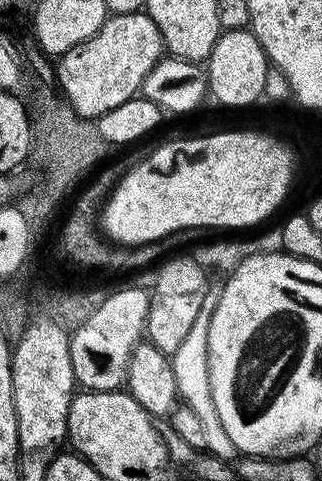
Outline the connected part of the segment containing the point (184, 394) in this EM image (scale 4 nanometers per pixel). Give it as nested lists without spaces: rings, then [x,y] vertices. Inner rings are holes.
[[[206,295],[200,306],[200,314],[196,314],[196,319],[192,322],[184,342],[180,342],[180,347],[176,349],[174,356],[170,357],[170,365],[172,374],[176,374],[176,390],[179,401],[195,411],[204,429],[205,451],[209,452],[211,456],[230,462],[235,459],[236,449],[232,438],[228,438],[228,434],[224,431],[224,425],[220,423],[220,414],[216,414],[216,401],[212,399],[212,382],[208,378],[208,326],[212,322],[212,314],[216,310],[217,301],[217,295]]]

